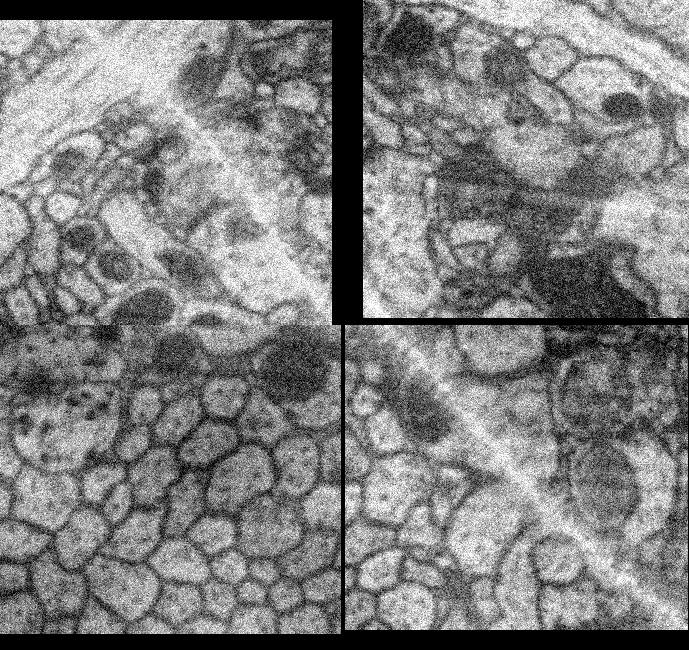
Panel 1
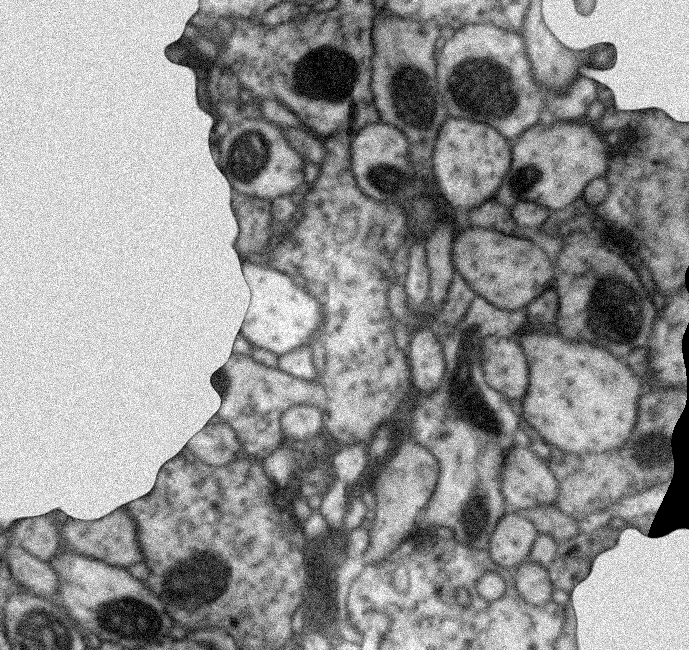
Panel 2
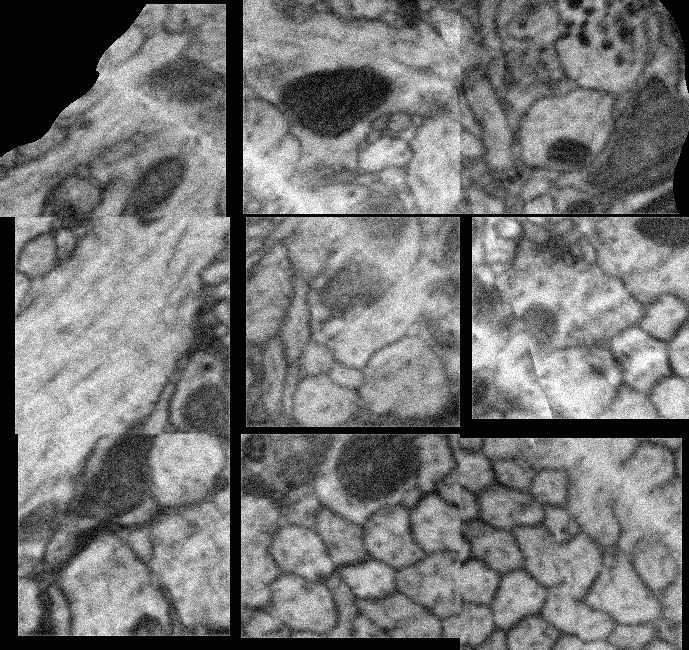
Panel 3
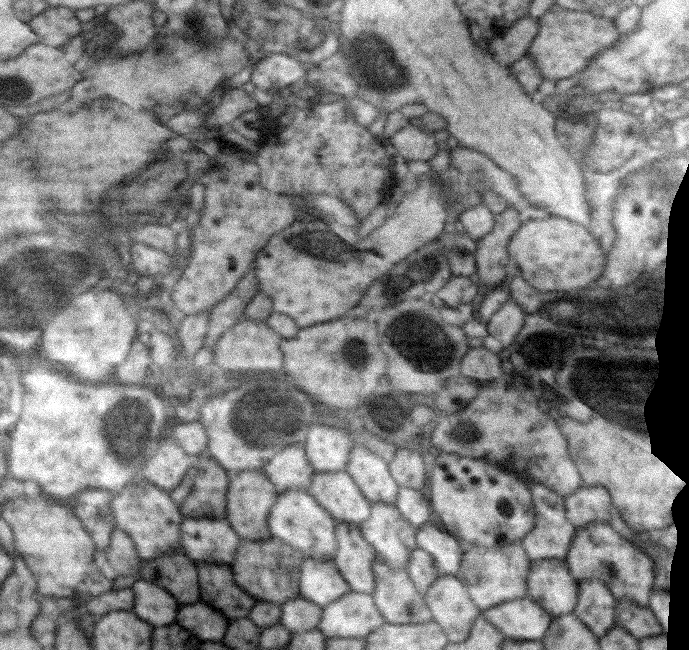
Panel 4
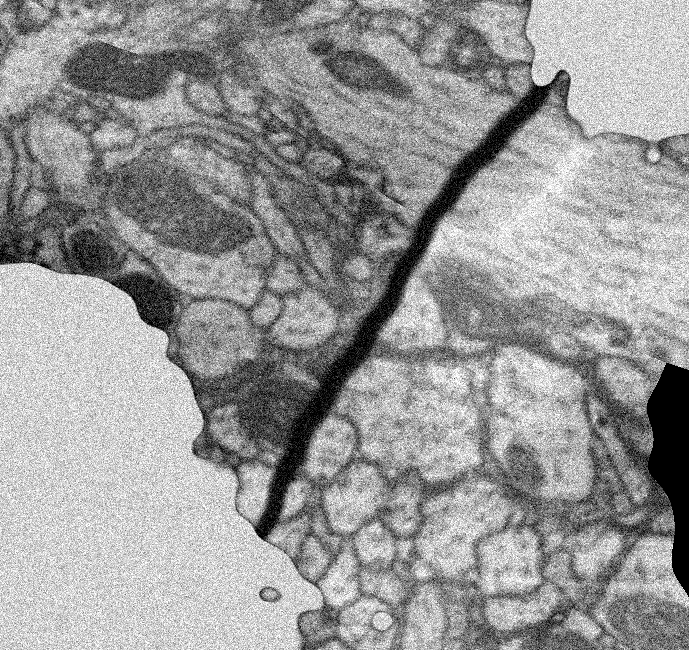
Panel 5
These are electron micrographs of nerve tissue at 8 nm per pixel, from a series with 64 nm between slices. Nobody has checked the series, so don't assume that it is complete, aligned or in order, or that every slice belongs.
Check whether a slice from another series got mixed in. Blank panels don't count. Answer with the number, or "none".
2

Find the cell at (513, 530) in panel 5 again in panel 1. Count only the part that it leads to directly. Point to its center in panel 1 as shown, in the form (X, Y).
(555, 563)

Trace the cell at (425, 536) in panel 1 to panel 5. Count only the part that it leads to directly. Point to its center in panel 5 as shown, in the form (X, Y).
(375, 547)

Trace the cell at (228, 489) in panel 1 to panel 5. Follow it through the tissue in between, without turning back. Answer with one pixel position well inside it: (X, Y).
(257, 492)

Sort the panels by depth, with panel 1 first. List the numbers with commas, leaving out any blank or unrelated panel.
1, 4, 3, 5

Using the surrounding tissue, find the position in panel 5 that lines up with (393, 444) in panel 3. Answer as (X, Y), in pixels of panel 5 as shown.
(258, 403)

